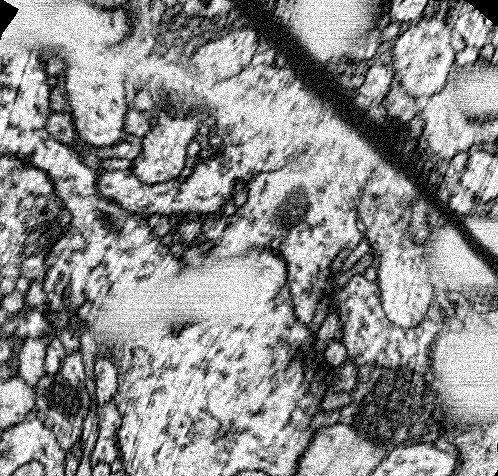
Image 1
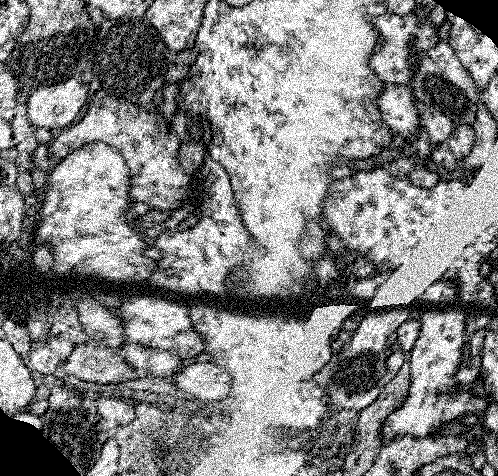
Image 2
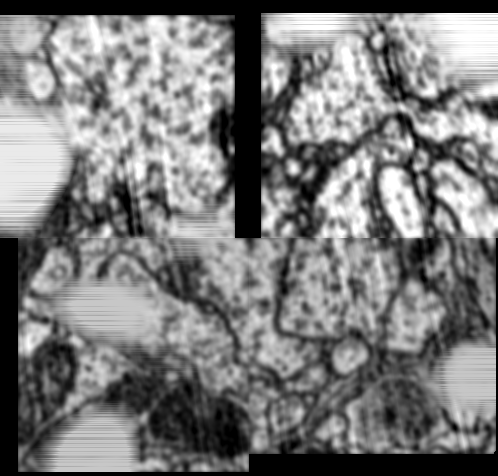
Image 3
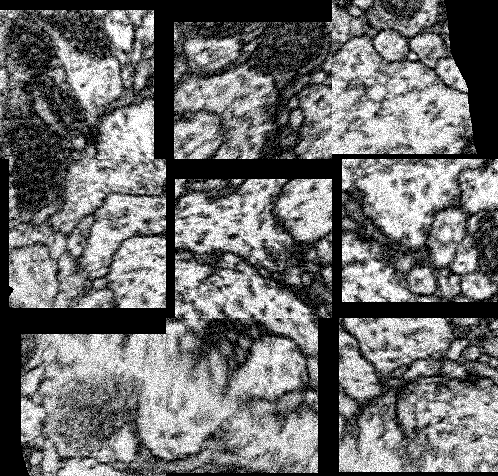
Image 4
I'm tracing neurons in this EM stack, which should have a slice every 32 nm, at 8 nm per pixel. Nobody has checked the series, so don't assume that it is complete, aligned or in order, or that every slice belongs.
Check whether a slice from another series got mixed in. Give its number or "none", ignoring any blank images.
none

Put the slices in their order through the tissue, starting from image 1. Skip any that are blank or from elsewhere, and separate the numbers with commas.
1, 2, 3, 4

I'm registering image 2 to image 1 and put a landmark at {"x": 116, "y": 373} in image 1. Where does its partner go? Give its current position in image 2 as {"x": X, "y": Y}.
{"x": 379, "y": 108}

